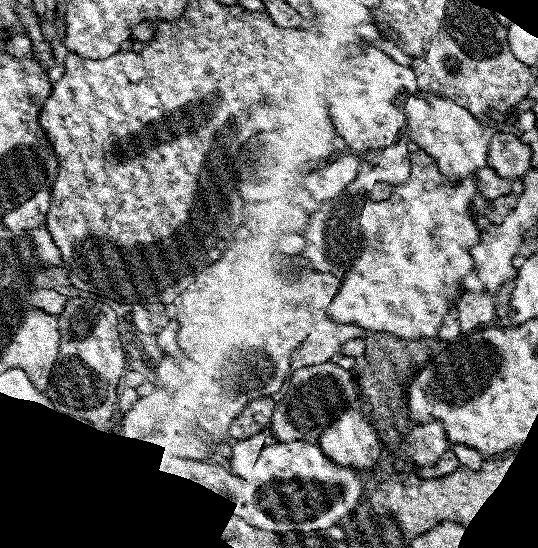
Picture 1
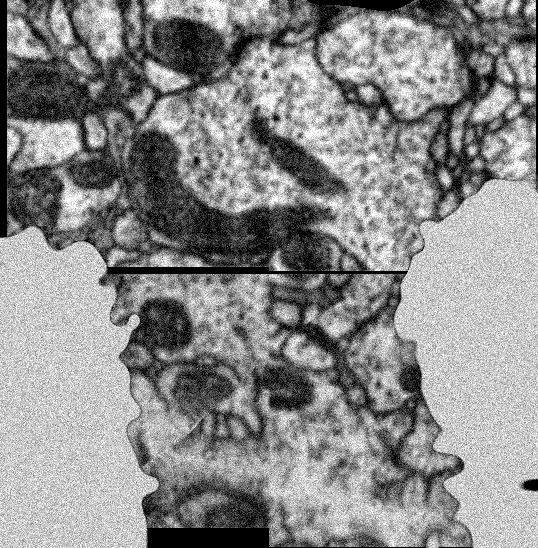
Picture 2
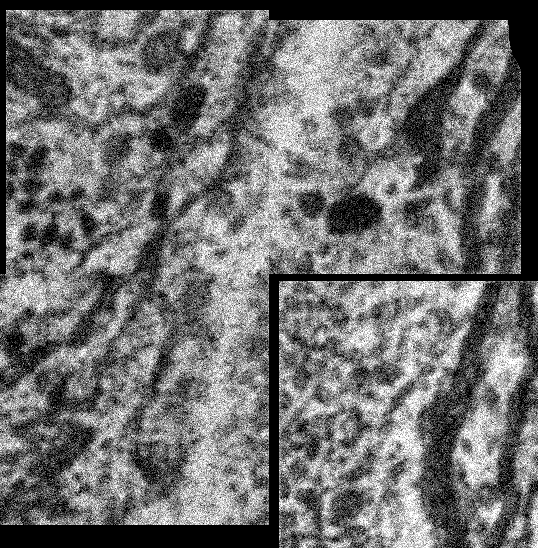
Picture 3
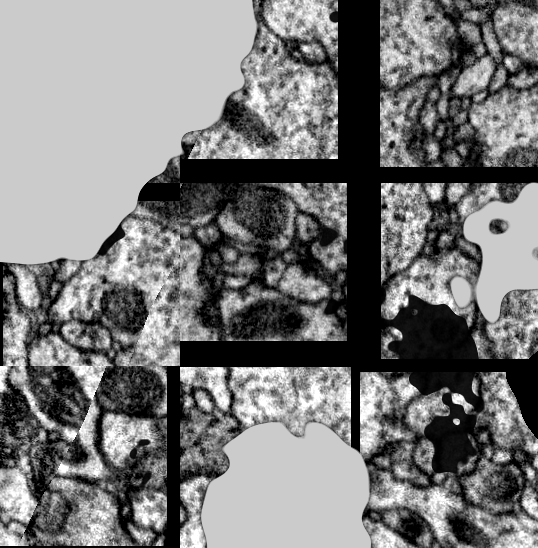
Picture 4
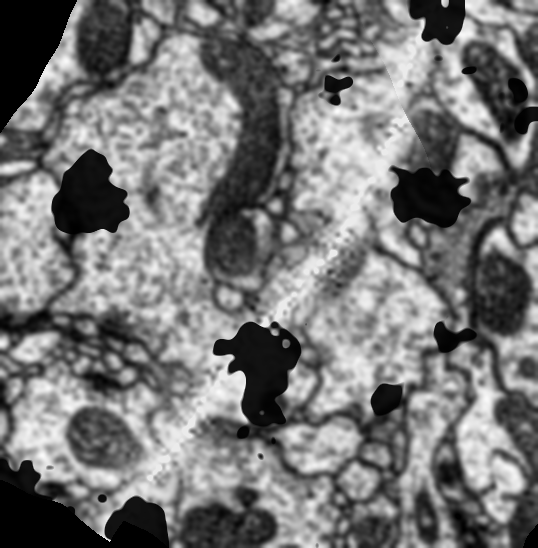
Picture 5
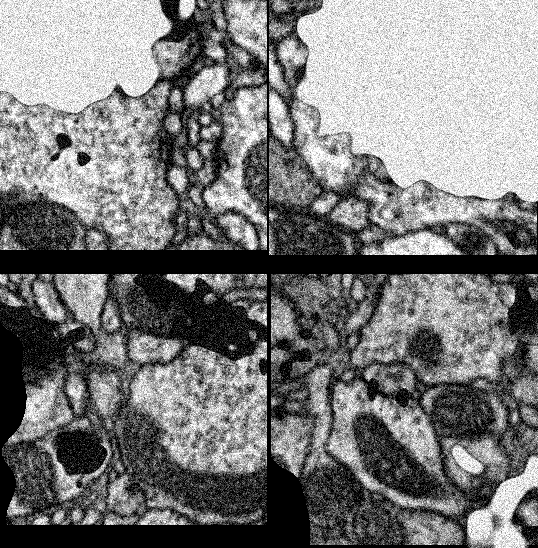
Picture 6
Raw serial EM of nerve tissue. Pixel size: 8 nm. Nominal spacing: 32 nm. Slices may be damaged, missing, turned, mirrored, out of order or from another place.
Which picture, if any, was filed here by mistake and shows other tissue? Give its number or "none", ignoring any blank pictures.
3

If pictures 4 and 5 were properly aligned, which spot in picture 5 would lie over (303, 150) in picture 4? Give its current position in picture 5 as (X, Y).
(156, 266)

